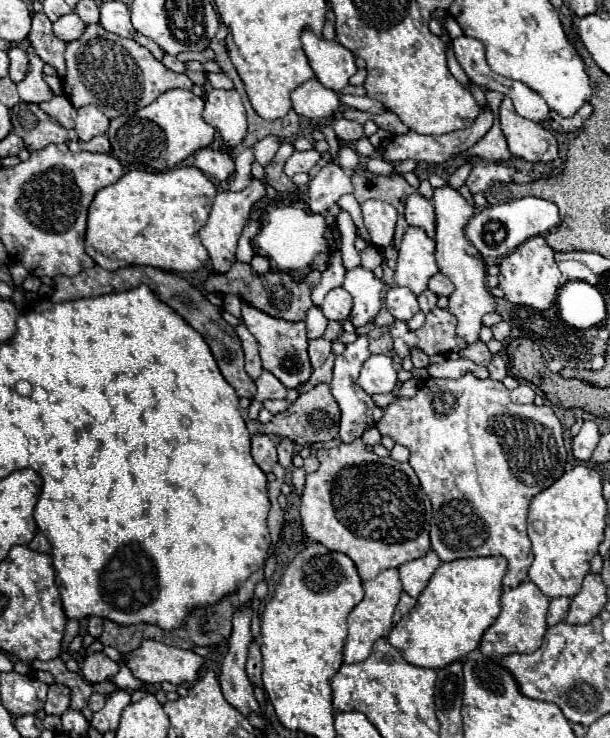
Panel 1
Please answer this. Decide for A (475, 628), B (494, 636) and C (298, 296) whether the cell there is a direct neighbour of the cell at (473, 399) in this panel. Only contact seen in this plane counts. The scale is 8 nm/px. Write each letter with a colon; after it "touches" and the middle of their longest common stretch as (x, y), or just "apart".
A: touches (484, 556)
B: touches (516, 585)
C: apart

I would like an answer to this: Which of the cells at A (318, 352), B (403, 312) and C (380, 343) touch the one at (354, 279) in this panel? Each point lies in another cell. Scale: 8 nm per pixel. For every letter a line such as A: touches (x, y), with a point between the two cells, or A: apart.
A: apart
B: touches (383, 295)
C: apart

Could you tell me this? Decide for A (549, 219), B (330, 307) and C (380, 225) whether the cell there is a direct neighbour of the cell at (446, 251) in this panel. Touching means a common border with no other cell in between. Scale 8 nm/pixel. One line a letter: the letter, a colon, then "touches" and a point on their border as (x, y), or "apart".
A: touches (466, 225)
B: apart
C: apart

